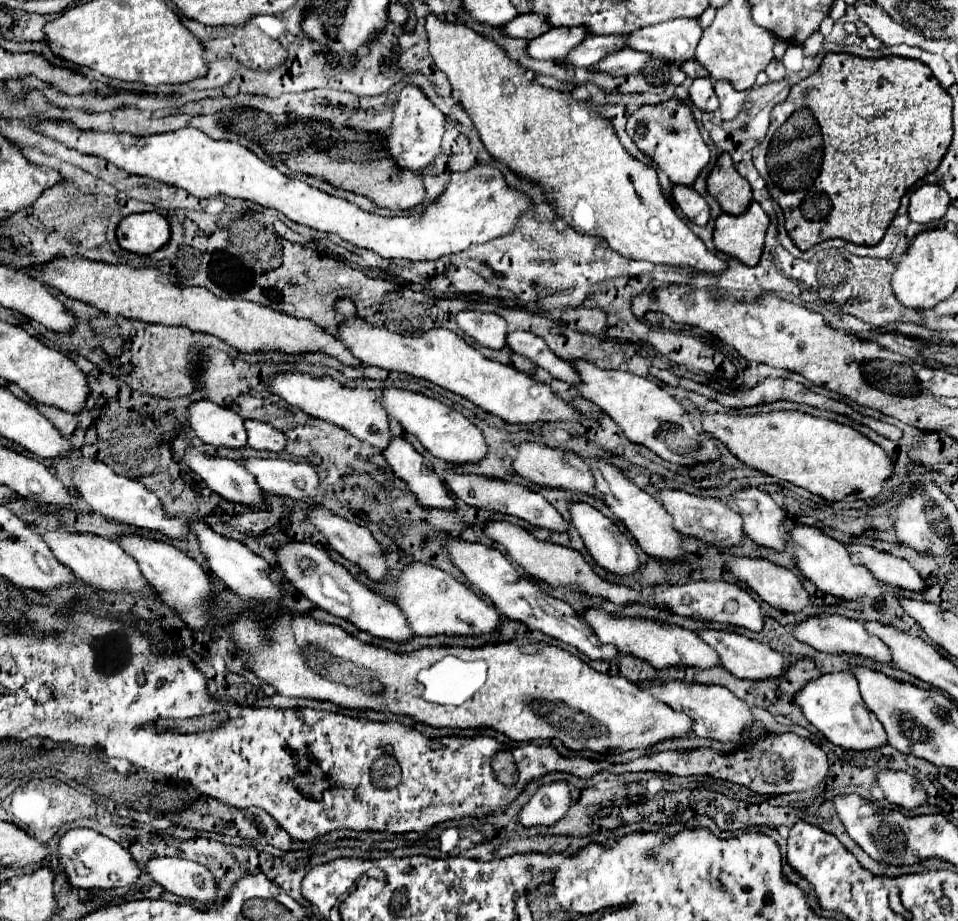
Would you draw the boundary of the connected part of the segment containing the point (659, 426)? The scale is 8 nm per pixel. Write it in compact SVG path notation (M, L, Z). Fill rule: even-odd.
M572 360L570 364L574 364L580 376L580 382L576 384L580 396L594 402L600 410L604 410L622 428L624 436L630 442L644 444L660 458L680 466L704 464L708 460L718 458L718 448L712 436L698 434L690 424L686 410L654 380L622 370L602 370L588 360Z

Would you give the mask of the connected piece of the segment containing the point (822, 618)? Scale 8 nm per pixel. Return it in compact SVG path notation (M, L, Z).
M816 614L806 618L800 624L792 626L792 634L796 640L810 644L812 648L820 650L820 652L830 652L830 654L860 654L860 656L870 656L874 660L880 662L890 662L890 650L884 646L882 640L878 640L876 636L870 636L864 626L858 620L850 620L846 616L838 616L838 614Z

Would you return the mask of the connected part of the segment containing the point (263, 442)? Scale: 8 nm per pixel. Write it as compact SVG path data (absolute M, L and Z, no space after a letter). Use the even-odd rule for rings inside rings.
M244 420L244 428L248 434L248 446L254 450L270 450L270 452L282 452L286 446L286 438L280 430L272 428L266 422L258 420Z

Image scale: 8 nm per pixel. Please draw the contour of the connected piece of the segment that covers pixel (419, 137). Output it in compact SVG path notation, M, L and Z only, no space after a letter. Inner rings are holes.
M406 84L394 108L392 132L386 136L386 146L400 168L422 170L428 164L432 164L434 158L440 154L444 130L446 130L446 116L428 100L428 96L422 92L420 86Z

